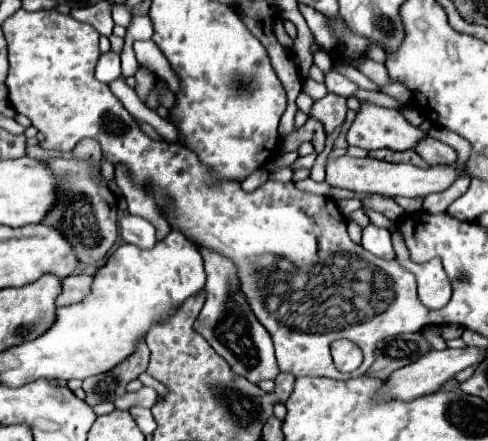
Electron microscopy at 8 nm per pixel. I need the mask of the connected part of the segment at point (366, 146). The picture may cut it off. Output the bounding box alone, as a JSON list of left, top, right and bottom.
[347,102,427,150]

